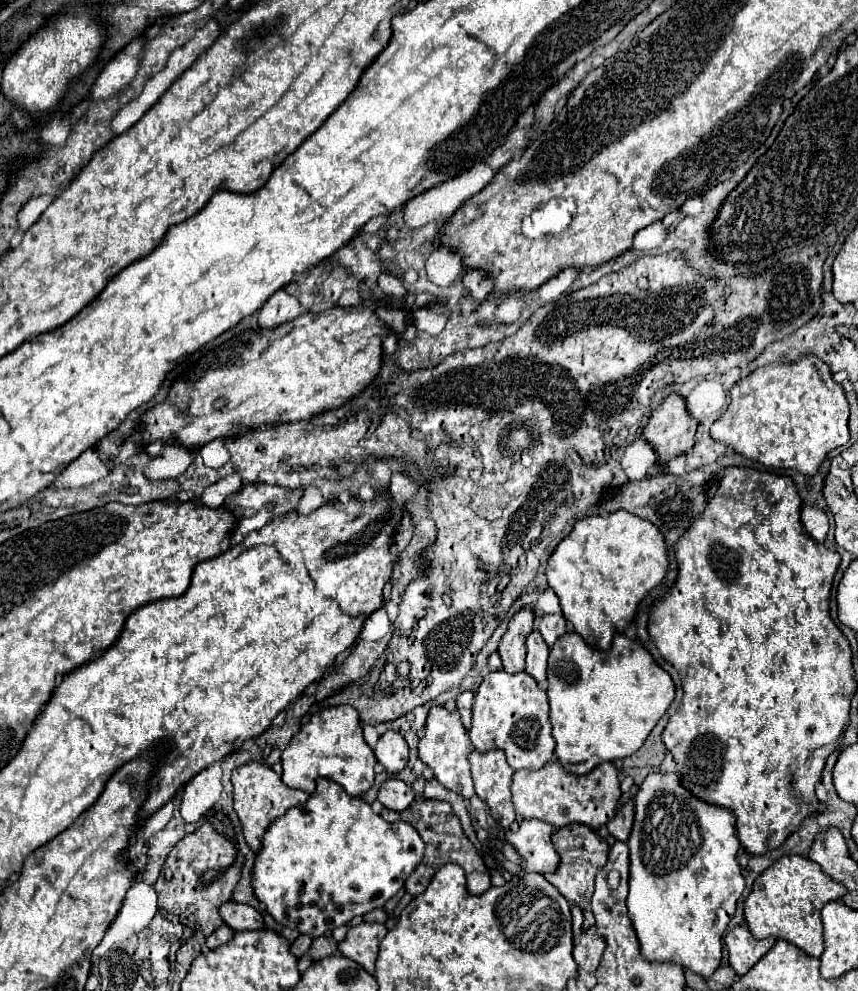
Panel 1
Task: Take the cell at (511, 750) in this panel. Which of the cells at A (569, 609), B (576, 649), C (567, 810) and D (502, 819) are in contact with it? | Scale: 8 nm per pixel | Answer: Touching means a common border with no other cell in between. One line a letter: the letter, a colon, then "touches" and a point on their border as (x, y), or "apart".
A: apart
B: touches (550, 722)
C: touches (536, 768)
D: touches (498, 749)

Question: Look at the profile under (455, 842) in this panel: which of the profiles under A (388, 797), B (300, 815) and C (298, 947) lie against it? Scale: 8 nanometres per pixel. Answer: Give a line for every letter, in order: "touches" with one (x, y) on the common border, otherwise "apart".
A: touches (402, 810)
B: touches (410, 825)
C: apart

